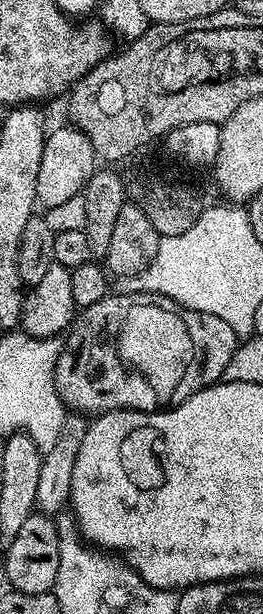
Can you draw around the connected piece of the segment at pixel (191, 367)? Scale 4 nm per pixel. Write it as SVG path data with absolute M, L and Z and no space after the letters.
M128 291L108 293L97 305L82 308L62 340L55 370L63 406L87 417L98 417L106 411L161 411L220 382L237 346L233 329L221 317L204 311L194 312L193 317L187 317L191 319L183 321L174 308L165 306L146 291Z

